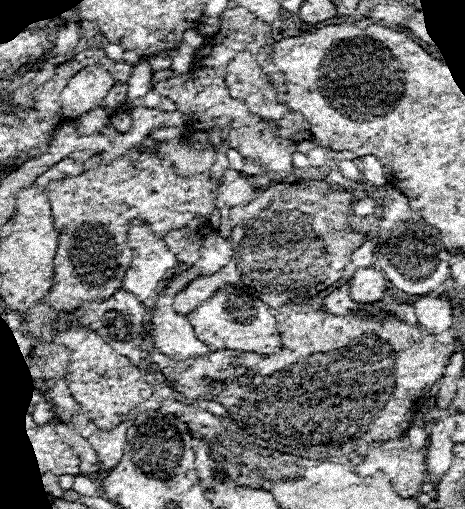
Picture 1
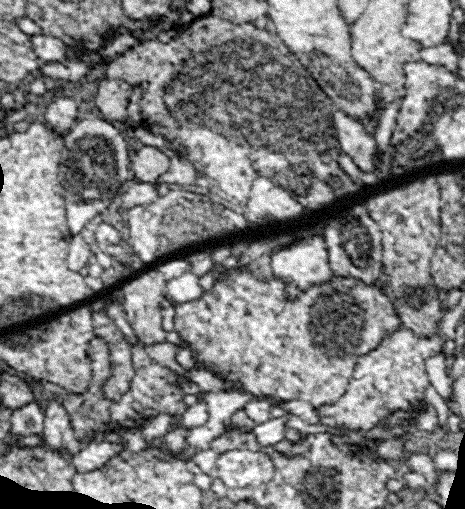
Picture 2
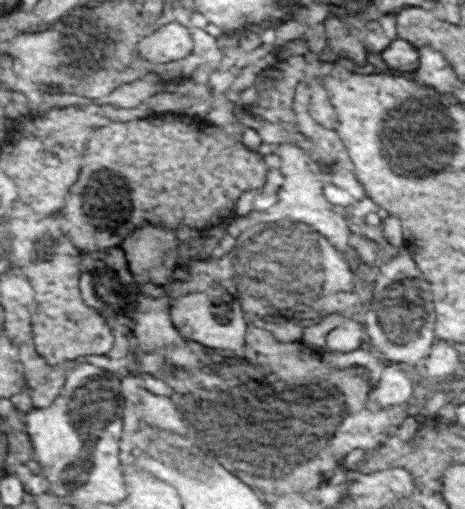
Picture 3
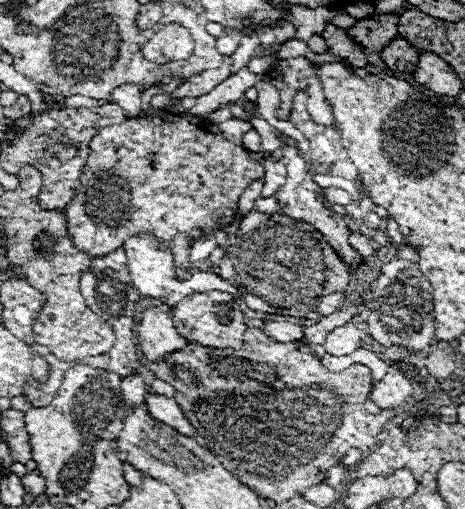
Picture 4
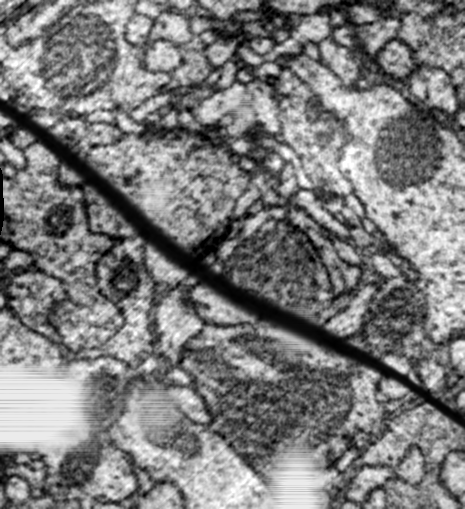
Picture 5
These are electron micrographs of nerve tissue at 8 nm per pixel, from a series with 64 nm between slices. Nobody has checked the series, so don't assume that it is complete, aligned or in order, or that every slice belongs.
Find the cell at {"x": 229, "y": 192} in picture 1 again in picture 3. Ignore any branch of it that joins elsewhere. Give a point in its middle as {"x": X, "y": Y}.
{"x": 263, "y": 201}

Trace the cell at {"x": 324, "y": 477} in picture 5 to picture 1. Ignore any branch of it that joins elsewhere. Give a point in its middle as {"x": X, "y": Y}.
{"x": 419, "y": 435}

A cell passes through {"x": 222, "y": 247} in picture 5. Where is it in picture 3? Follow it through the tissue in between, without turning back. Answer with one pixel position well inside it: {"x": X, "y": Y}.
{"x": 301, "y": 200}

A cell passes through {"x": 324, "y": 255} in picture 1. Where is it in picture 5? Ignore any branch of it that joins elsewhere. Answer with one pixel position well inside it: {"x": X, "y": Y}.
{"x": 273, "y": 281}

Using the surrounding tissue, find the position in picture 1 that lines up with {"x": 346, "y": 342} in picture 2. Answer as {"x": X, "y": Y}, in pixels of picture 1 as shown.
{"x": 78, "y": 245}

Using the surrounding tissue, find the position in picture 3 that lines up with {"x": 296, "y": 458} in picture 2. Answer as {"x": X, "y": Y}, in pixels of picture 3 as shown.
{"x": 115, "y": 68}

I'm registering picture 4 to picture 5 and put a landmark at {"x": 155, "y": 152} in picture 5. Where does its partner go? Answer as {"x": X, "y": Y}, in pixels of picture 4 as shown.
{"x": 167, "y": 135}

